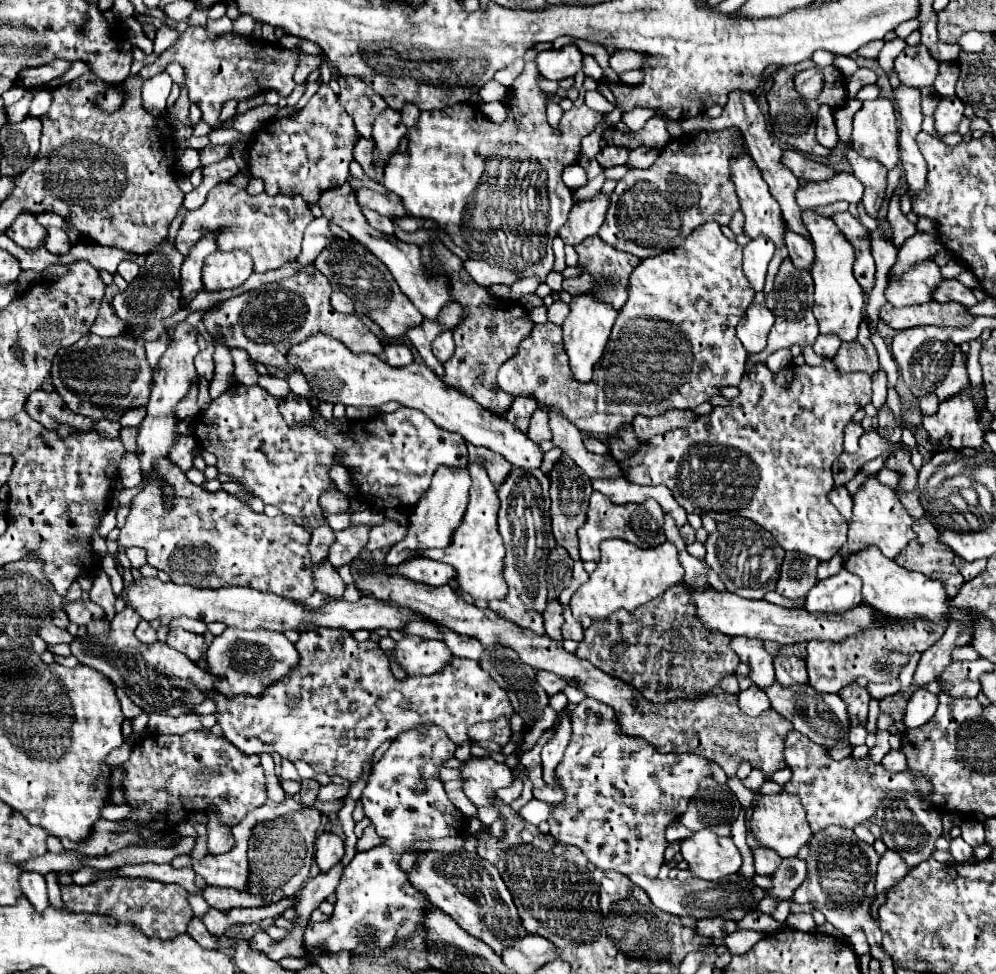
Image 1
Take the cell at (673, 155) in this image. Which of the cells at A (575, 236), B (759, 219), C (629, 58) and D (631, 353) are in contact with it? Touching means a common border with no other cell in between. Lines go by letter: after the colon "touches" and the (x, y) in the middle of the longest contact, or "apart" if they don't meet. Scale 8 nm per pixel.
A: touches (607, 208)
B: touches (733, 182)
C: apart
D: touches (684, 239)

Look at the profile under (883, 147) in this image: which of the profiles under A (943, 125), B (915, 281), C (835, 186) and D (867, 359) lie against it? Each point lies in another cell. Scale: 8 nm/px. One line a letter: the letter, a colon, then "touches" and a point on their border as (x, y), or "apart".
A: apart
B: apart
C: apart
D: apart

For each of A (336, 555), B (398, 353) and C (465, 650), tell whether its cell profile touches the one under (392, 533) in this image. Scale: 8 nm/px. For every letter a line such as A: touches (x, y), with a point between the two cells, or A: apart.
A: touches (369, 537)
B: apart
C: apart

